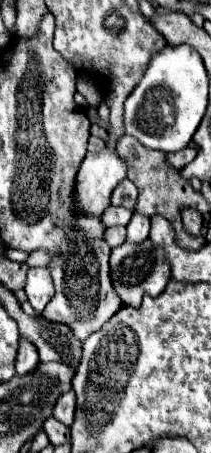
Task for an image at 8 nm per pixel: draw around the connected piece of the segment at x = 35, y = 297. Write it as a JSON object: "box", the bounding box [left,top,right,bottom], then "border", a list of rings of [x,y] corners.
{"box":[25,268,53,314],"border":[[[31,268],[27,272],[25,292],[27,292],[27,298],[29,298],[31,306],[33,306],[33,310],[37,314],[41,314],[45,304],[53,296],[53,282],[49,278],[49,270],[47,268]]]}

